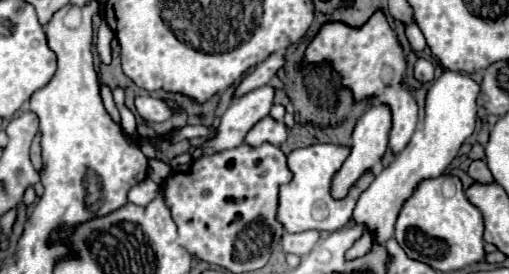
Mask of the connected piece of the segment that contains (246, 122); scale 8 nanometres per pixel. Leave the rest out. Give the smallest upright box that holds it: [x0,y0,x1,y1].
[194,85,274,157]

